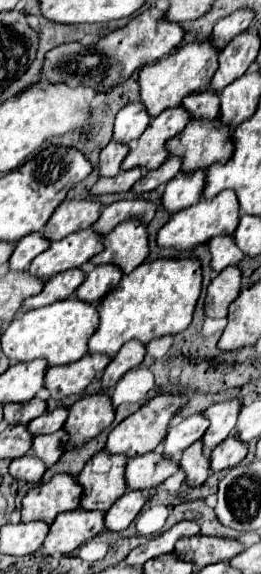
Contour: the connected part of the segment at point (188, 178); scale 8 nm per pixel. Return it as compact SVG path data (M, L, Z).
M194 171L194 175L178 173L162 193L162 207L168 213L188 209L202 199L202 189L204 189L204 171Z

